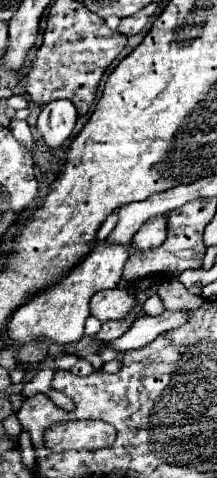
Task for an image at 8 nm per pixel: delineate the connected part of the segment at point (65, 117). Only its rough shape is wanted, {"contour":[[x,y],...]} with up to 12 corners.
{"contour":[[71,101],[47,103],[37,133],[59,149],[73,133],[77,109]]}

